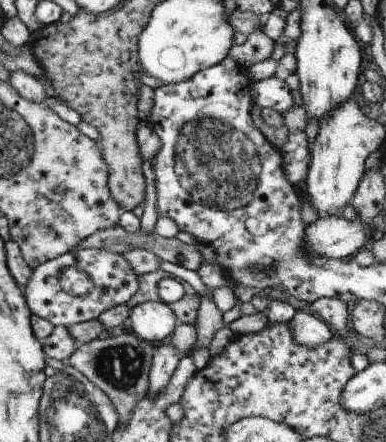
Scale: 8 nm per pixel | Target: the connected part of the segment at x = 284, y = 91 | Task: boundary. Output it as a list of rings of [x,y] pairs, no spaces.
[[[281,75],[263,78],[263,80],[254,81],[251,88],[251,98],[254,104],[261,108],[271,108],[283,116],[287,108],[295,106],[291,88],[284,81]]]

